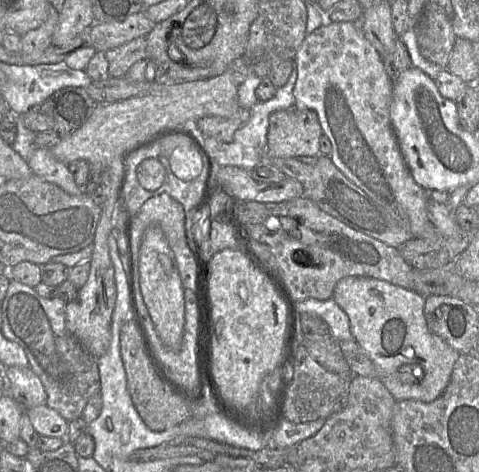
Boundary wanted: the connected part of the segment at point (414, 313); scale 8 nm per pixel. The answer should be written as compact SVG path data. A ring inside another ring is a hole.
M347 276L337 282L332 298L347 314L353 339L380 370L380 380L397 401L414 399L431 402L442 395L450 382L454 364L461 354L429 330L424 316L425 296L381 279ZM405 364L422 367L424 377L420 382L407 382L400 378L398 370Z

